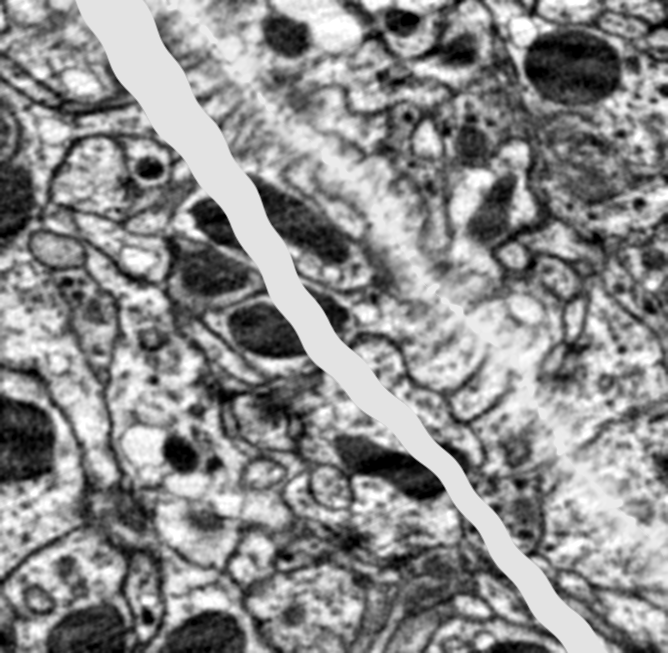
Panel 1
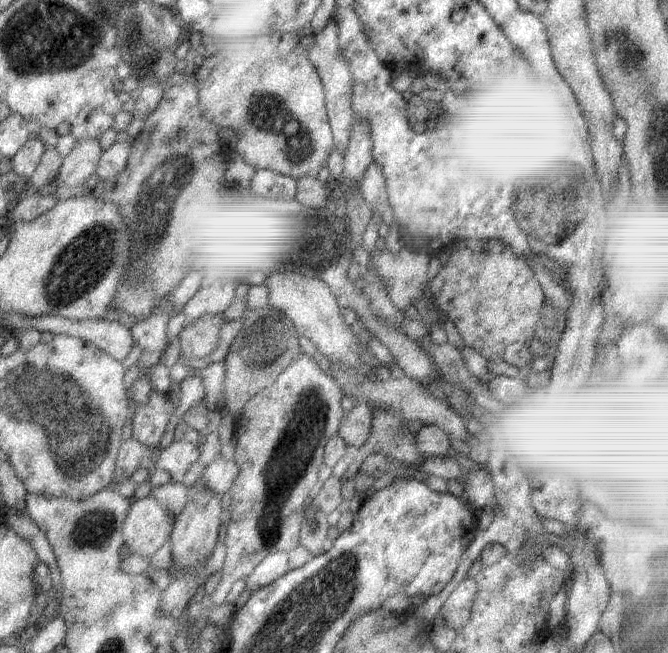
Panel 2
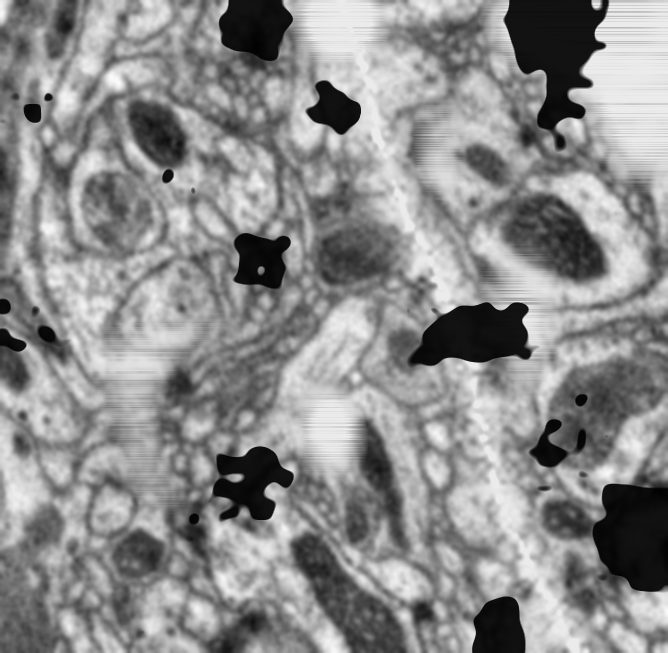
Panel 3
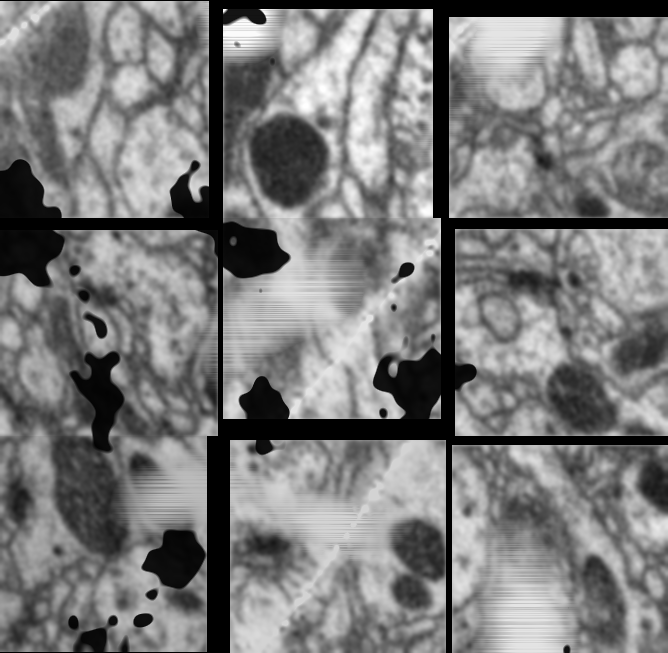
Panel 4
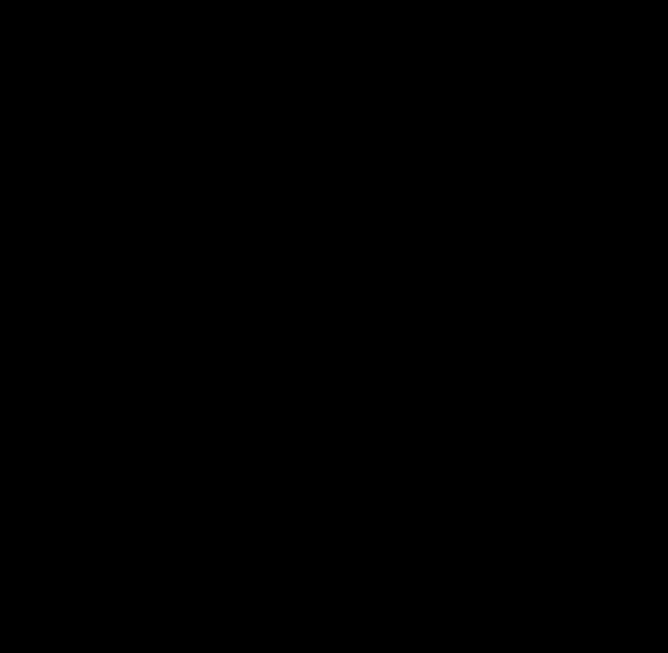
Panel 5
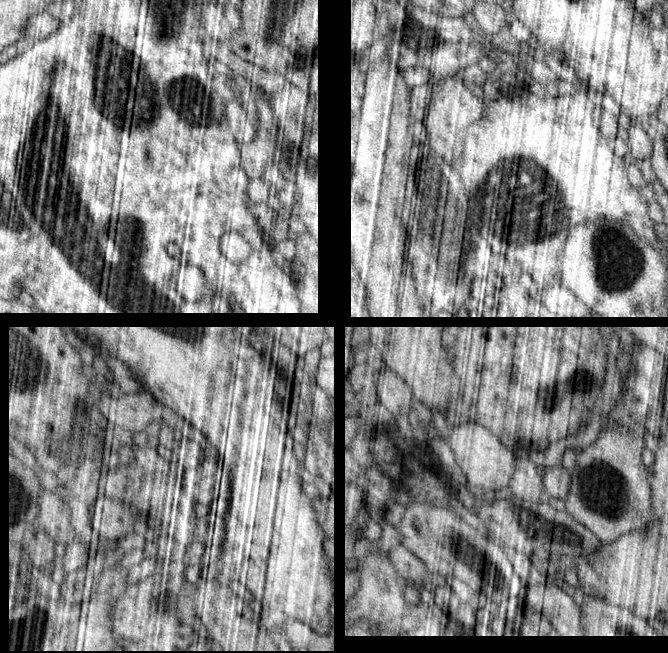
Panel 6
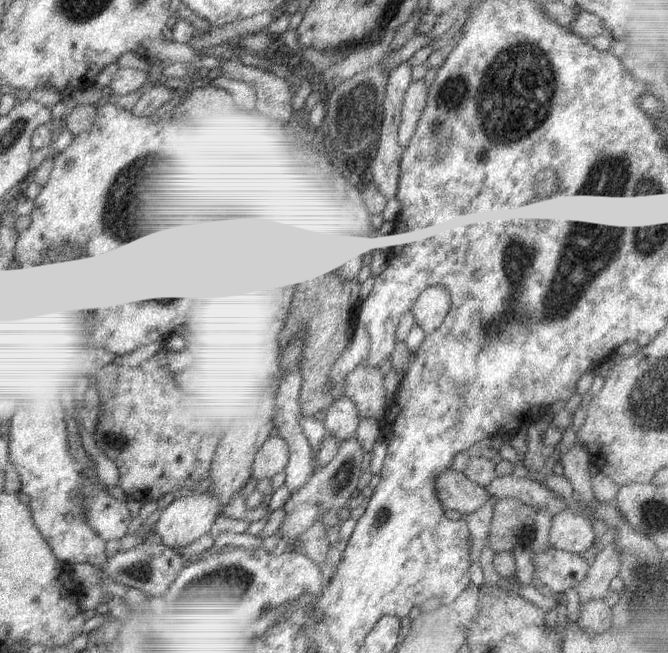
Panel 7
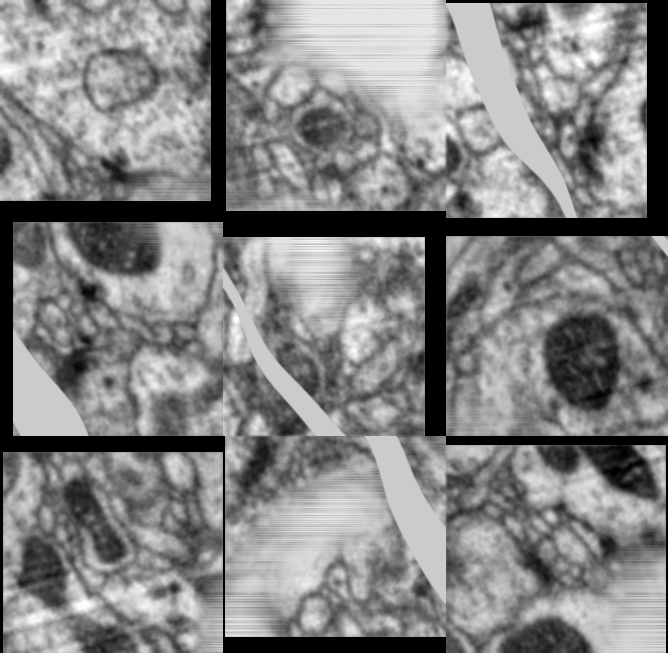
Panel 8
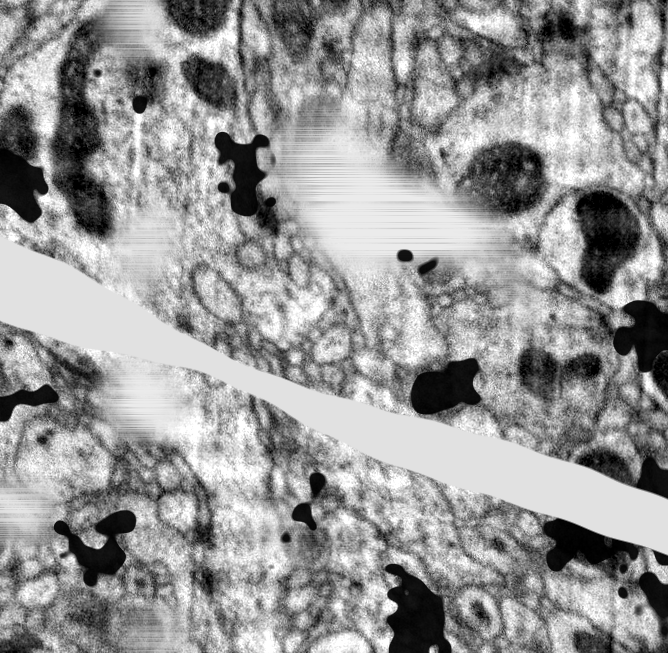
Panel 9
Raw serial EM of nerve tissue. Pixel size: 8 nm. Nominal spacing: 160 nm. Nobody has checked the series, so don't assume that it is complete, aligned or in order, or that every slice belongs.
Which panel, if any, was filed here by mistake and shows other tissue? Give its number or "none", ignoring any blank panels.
1

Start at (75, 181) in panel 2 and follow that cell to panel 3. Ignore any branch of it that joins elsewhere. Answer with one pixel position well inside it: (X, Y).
(573, 128)

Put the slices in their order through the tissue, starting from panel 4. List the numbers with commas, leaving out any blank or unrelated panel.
4, 2, 3, 8, 7, 6, 9

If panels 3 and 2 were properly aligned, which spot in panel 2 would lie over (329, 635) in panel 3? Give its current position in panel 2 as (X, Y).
(342, 625)

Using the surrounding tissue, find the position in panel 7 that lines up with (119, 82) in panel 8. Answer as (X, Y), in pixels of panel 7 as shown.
(512, 312)

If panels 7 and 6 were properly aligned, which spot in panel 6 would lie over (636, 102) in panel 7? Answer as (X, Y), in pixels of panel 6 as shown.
(14, 99)

